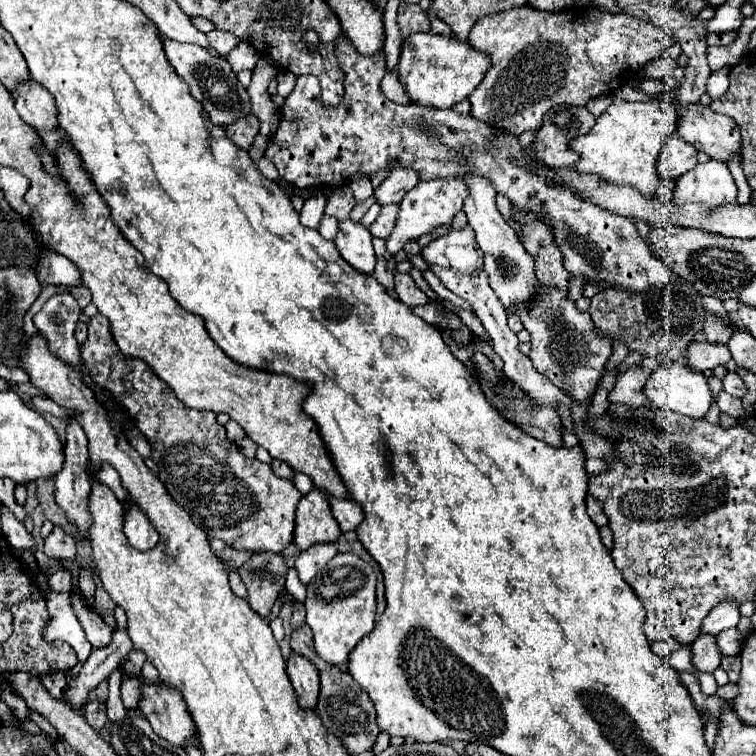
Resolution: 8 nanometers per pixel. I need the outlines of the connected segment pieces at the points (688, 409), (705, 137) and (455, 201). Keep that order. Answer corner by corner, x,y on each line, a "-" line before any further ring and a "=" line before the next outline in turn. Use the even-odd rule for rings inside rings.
667,363
667,365
659,367
657,371
653,371
645,385
645,395
649,397
653,407
671,409
671,411
677,411
677,413
693,417
693,419
705,417
713,403
713,395
709,391
707,377
703,373
697,373
697,371
681,365
681,363
=
705,105
689,107
687,117
679,121
677,135
695,145
697,151
703,151
711,159
723,163
741,153
741,133
737,123
731,117
719,115
=
431,179
431,181
419,181
411,191
405,193
405,197
399,203
397,223
387,239
387,251
397,253
403,249
403,245
409,239
419,239
425,233
431,233
435,227
445,225
449,227
455,213
463,209
463,201
467,197
467,187
459,179

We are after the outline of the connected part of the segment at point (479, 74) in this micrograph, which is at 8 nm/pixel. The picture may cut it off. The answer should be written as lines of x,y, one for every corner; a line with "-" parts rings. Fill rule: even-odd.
429,31
413,33
403,41
397,73
413,103
435,109
451,109
455,103
467,99
477,89
489,67
491,57
487,53
477,51
467,41
459,41
457,37
437,35

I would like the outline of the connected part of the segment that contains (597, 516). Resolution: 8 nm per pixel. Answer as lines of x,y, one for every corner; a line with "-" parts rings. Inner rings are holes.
587,495
587,515
591,517
591,521
597,525
597,527
603,527
607,525
607,517
603,513
603,503
601,501
595,501
595,497

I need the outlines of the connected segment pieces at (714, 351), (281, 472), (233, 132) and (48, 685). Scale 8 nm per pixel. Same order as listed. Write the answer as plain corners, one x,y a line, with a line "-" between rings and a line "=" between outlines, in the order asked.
691,343
687,349
687,361
699,369
715,369
717,365
725,365
731,359
731,351
727,345
711,345
711,343
=
275,459
275,461
271,463
271,467
273,467
273,473
275,473
277,477
281,477
281,479
293,479
293,469
291,469
287,463
=
255,115
243,117
239,119
235,125
227,125
227,135
241,147
241,149
249,149
255,141
255,135
259,133
259,119
=
53,673
53,675
43,677
41,683
43,683
43,687
49,691
49,695
53,699
59,699
63,689
65,689
65,685
67,685
67,675
65,673

